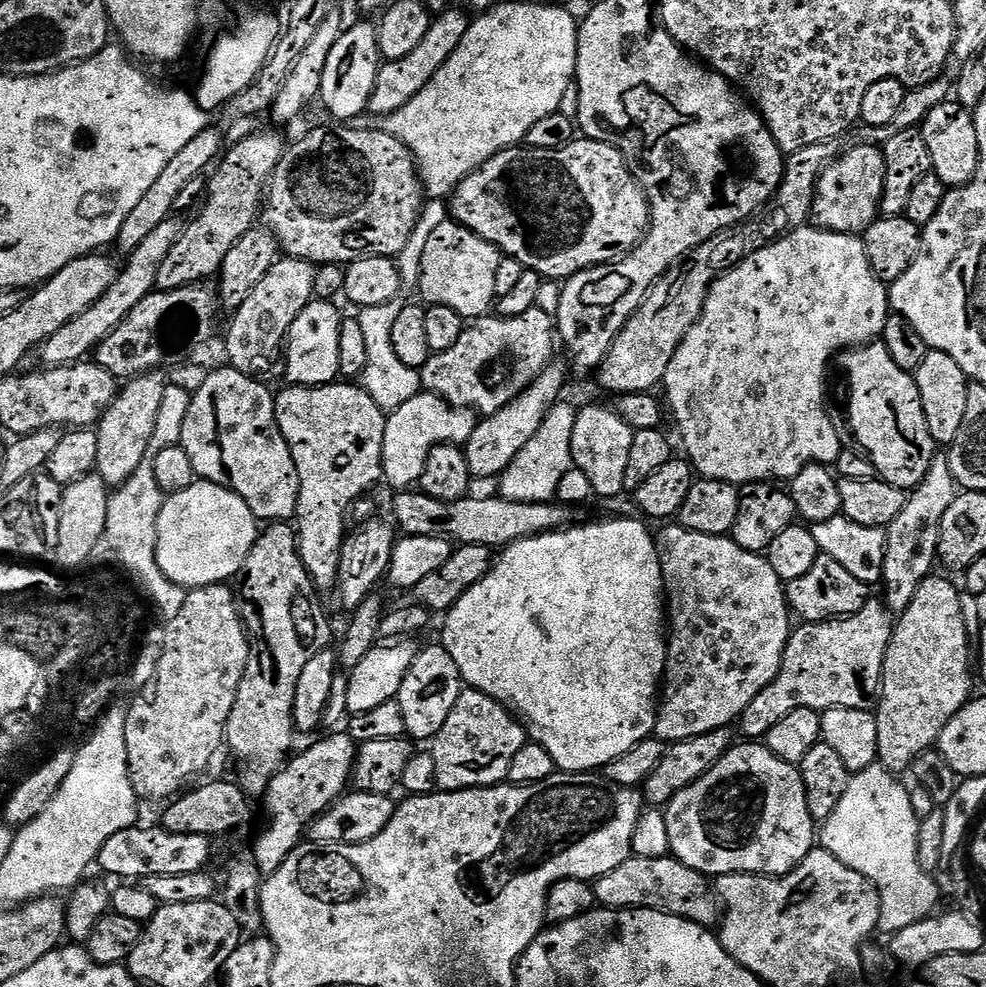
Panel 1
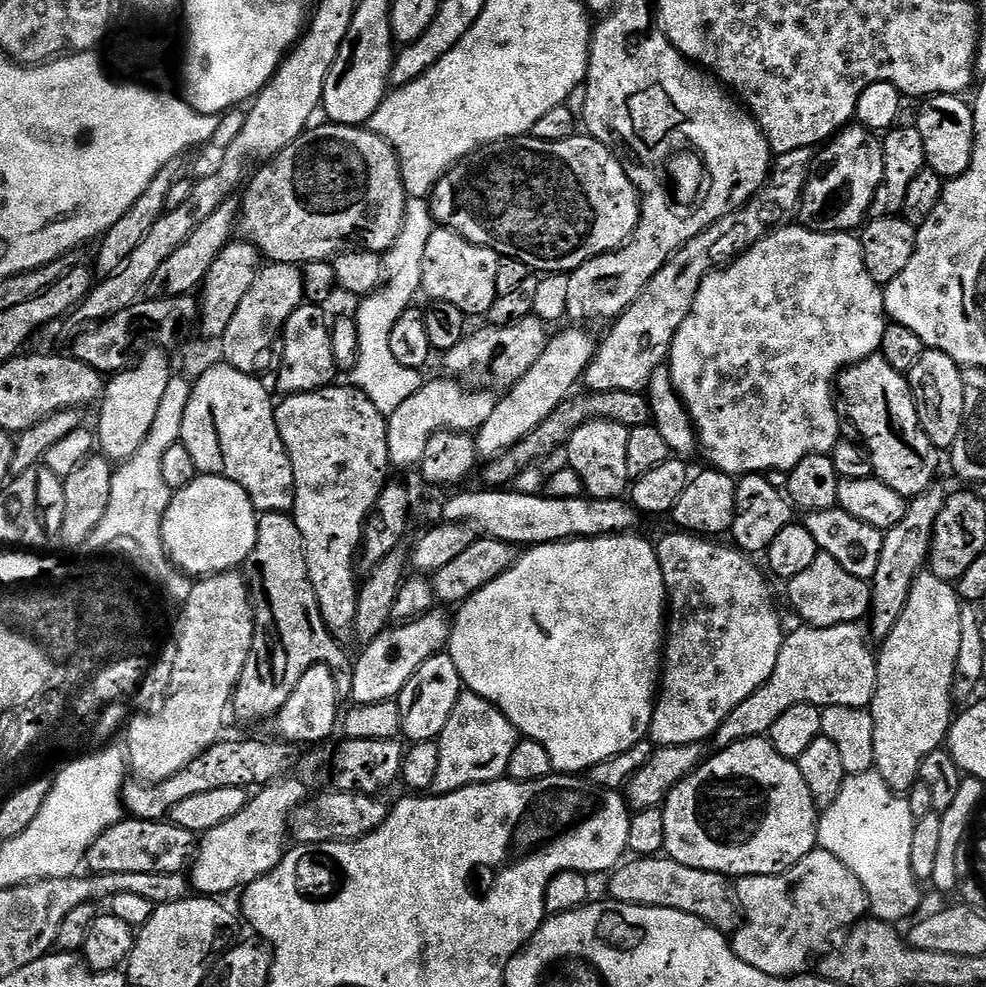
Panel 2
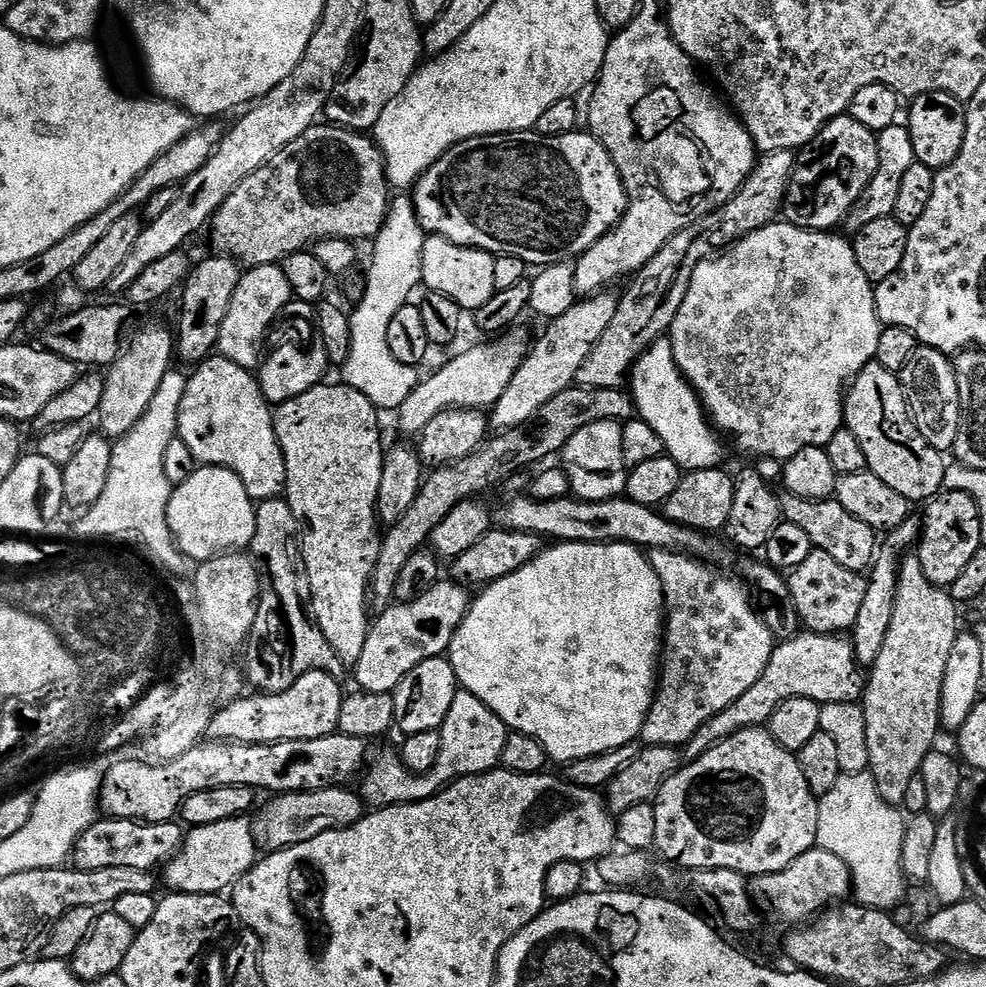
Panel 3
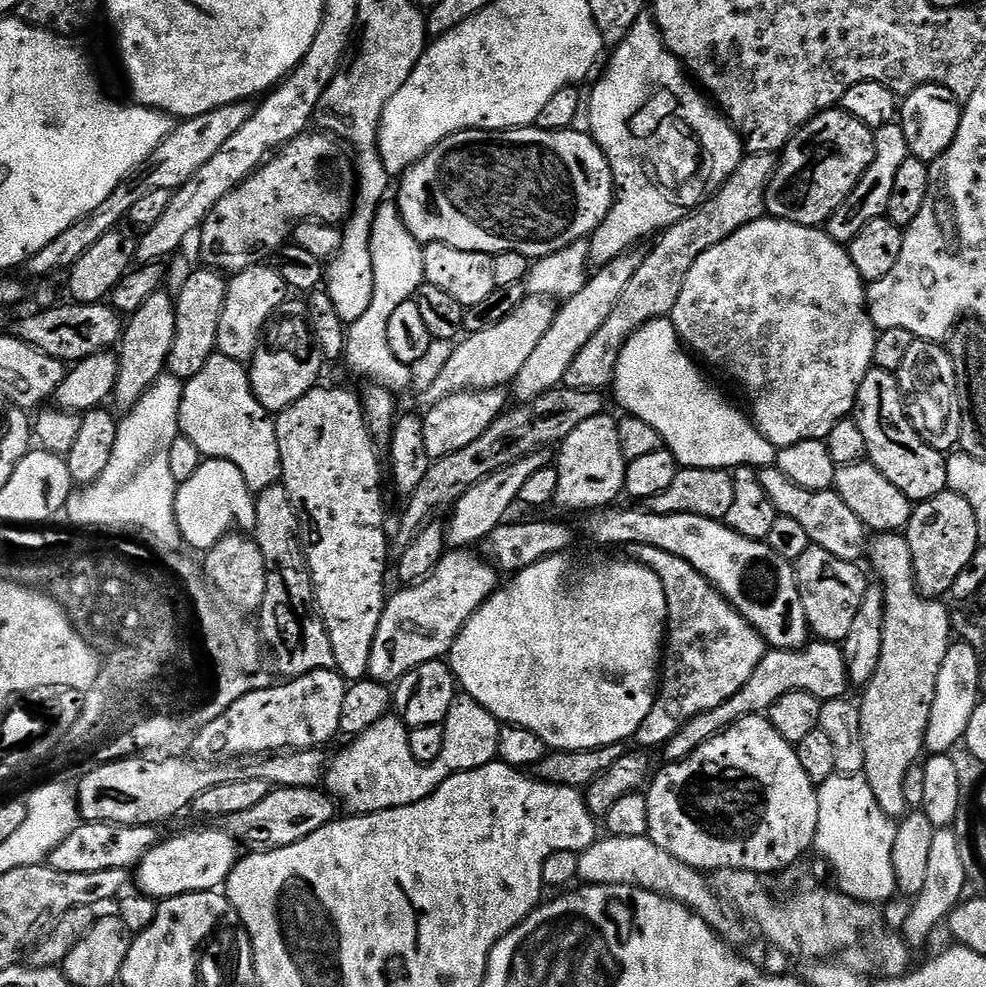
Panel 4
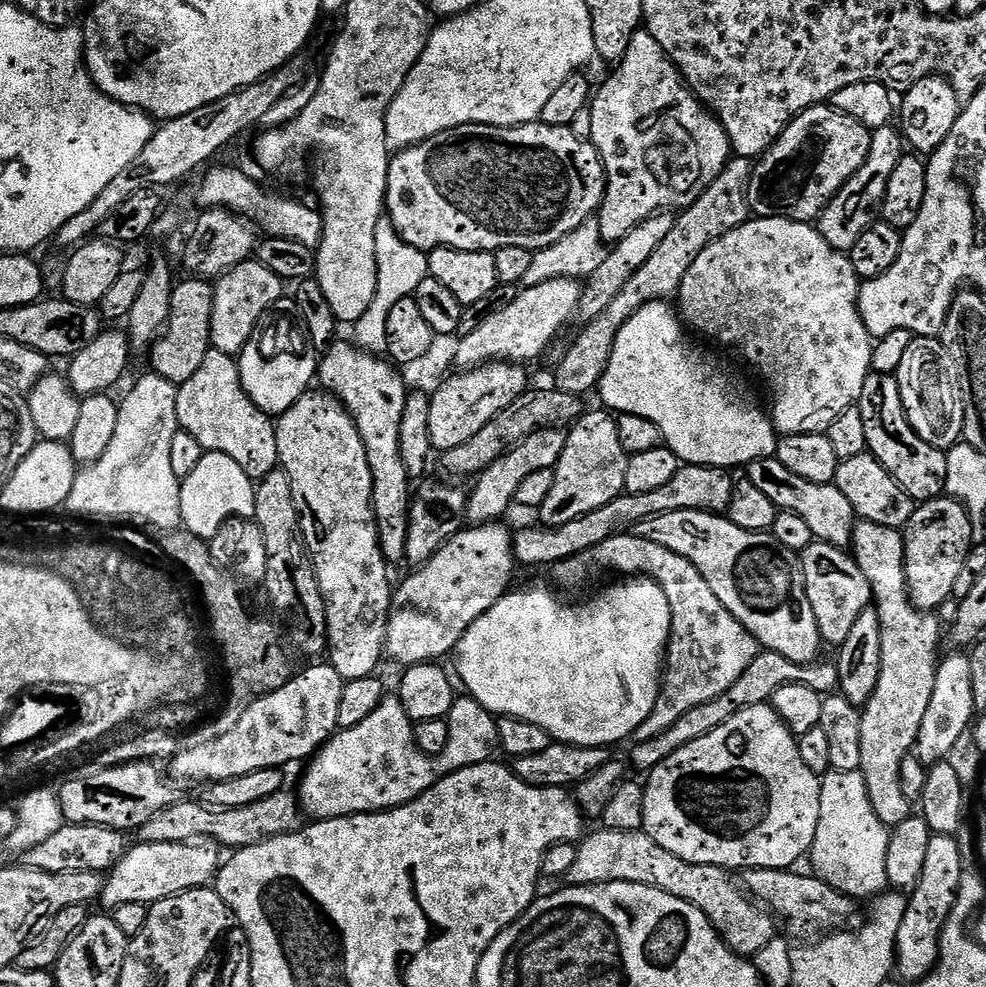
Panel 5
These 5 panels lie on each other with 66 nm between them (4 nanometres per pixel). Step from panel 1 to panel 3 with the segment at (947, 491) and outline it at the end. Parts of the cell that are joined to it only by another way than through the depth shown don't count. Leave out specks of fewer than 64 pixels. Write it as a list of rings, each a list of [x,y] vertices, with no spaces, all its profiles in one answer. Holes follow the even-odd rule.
[[[909,518],[906,522],[902,522],[902,526],[898,526],[887,533],[883,537],[876,559],[873,560],[871,569],[867,573],[866,598],[860,607],[858,622],[854,622],[854,626],[850,629],[854,654],[861,669],[871,669],[872,664],[878,658],[878,654],[882,654],[882,642],[886,642],[886,630],[890,630],[890,618],[894,618],[894,598],[898,586],[900,562],[905,553],[917,543],[920,525],[919,519]]]

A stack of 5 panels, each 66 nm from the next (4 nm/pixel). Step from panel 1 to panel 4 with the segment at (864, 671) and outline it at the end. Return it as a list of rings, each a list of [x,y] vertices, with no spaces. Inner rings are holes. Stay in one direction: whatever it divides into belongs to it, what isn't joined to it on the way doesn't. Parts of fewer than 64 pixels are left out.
[[[809,642],[802,648],[772,648],[765,651],[762,662],[758,662],[754,674],[750,674],[750,682],[734,694],[734,698],[726,698],[722,706],[714,706],[714,710],[706,710],[706,714],[698,714],[698,718],[690,718],[682,730],[674,738],[662,745],[664,760],[675,762],[685,760],[702,742],[710,742],[718,734],[722,734],[734,722],[747,716],[766,714],[782,694],[790,694],[794,690],[802,690],[806,694],[814,694],[820,701],[839,700],[847,697],[850,691],[848,671],[844,649],[836,642]]]

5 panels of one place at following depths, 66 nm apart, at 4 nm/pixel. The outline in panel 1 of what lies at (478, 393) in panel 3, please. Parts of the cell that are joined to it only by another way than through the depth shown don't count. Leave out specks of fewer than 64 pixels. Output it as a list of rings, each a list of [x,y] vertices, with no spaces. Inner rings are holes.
[[[422,390],[414,398],[410,398],[410,402],[402,402],[402,406],[395,408],[388,416],[386,438],[382,446],[382,476],[386,484],[388,480],[392,490],[408,490],[419,485],[430,450],[434,450],[439,444],[467,444],[477,423],[477,413],[471,408],[454,408],[432,392]]]

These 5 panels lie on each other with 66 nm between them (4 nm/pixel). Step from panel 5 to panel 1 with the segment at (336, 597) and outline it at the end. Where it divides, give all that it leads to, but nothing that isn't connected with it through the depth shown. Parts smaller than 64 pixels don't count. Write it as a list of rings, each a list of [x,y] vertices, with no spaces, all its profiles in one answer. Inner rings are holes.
[[[337,382],[335,384],[321,384],[318,388],[301,388],[299,386],[288,386],[285,387],[285,392],[275,397],[276,401],[276,425],[280,427],[280,433],[282,438],[286,438],[286,442],[290,446],[290,454],[294,458],[294,466],[298,470],[298,482],[300,483],[300,489],[298,490],[298,506],[296,507],[296,515],[294,517],[294,527],[296,530],[296,538],[300,545],[300,561],[304,563],[304,569],[308,572],[308,577],[311,578],[313,585],[317,589],[323,590],[323,588],[328,588],[328,590],[335,589],[336,586],[336,575],[338,574],[338,566],[340,565],[340,548],[344,544],[344,537],[346,535],[346,527],[344,528],[344,519],[347,521],[349,519],[350,513],[352,511],[352,504],[354,501],[367,497],[369,495],[368,491],[375,486],[376,483],[381,483],[382,473],[384,470],[384,459],[382,458],[382,446],[384,445],[384,439],[386,438],[386,426],[388,425],[388,416],[386,415],[384,409],[379,408],[374,402],[374,398],[370,398],[370,394],[364,391],[363,387],[357,386],[352,382]]]

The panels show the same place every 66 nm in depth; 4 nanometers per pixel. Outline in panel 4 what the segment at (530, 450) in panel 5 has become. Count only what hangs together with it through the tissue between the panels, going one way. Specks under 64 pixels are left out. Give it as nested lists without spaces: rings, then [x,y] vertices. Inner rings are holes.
[[[544,450],[532,452],[526,458],[514,462],[510,466],[482,478],[482,482],[470,486],[470,490],[466,490],[466,494],[462,494],[462,498],[458,498],[458,502],[453,504],[450,509],[452,517],[446,520],[447,547],[452,550],[468,550],[487,540],[497,526],[505,523],[507,516],[504,515],[511,510],[512,503],[515,505],[519,501],[523,484],[537,470],[549,467],[550,456],[547,456],[548,454]]]

